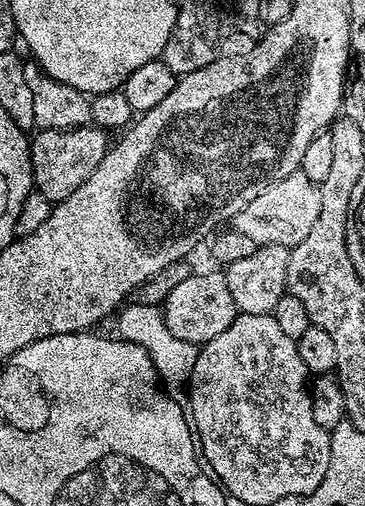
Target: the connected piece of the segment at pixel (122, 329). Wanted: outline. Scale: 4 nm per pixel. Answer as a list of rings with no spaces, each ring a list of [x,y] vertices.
[[[133,302],[123,306],[117,314],[117,336],[126,342],[137,343],[147,351],[151,357],[152,365],[160,377],[164,392],[174,399],[174,403],[184,406],[184,414],[192,418],[194,411],[188,403],[188,380],[194,371],[194,363],[200,354],[199,348],[194,343],[186,343],[186,339],[178,339],[172,335],[166,326],[163,312],[159,306]]]

